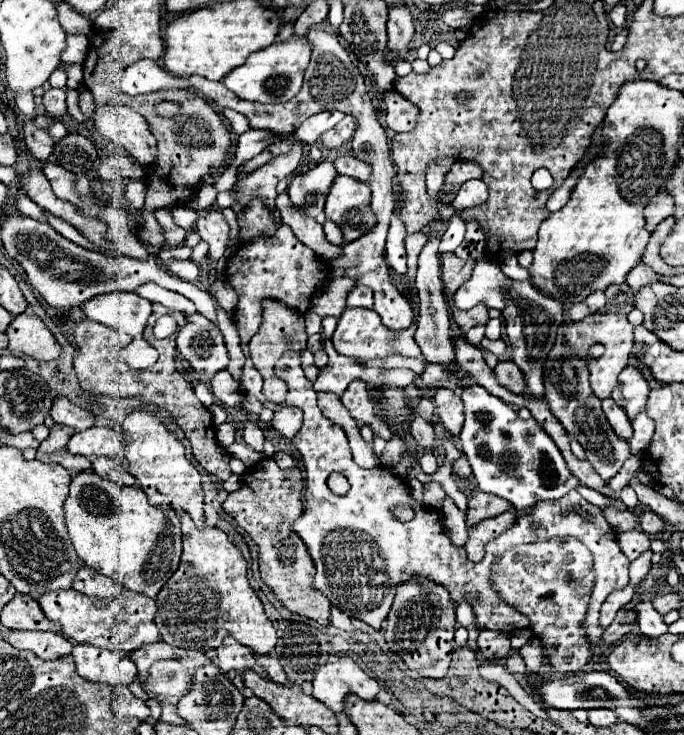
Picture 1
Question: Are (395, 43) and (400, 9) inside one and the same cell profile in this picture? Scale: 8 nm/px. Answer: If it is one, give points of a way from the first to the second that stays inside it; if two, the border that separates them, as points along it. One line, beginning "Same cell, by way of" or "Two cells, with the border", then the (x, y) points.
Same cell, by way of (404, 39)

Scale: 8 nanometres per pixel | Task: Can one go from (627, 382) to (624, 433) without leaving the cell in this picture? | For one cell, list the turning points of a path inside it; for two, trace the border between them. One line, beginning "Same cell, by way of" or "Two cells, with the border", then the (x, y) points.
Two cells, with the border (611, 397), (615, 401), (615, 404), (617, 404), (617, 406), (619, 406), (620, 409), (624, 410), (624, 413), (627, 414), (627, 418), (632, 423)

